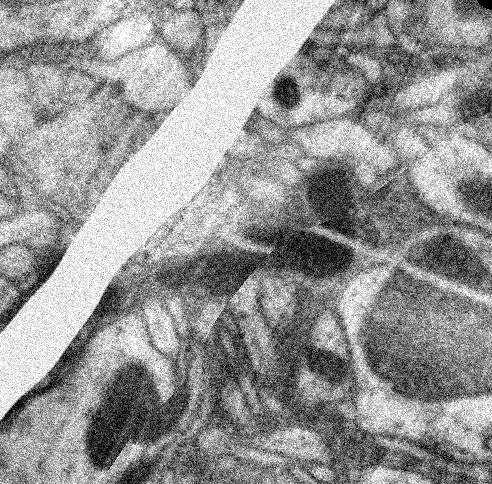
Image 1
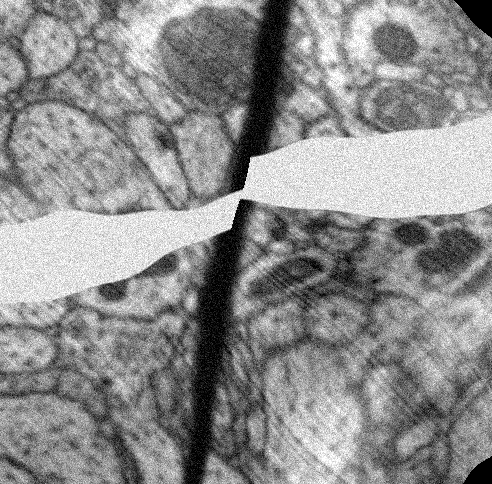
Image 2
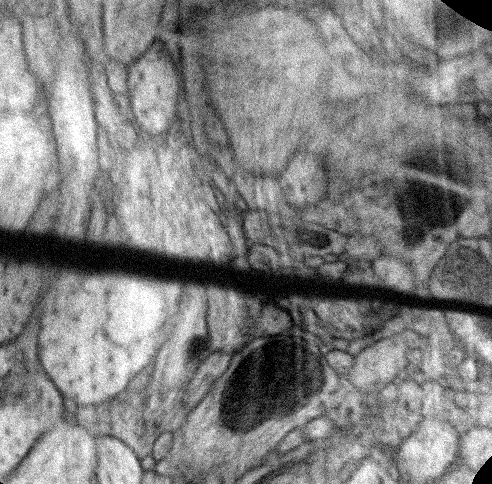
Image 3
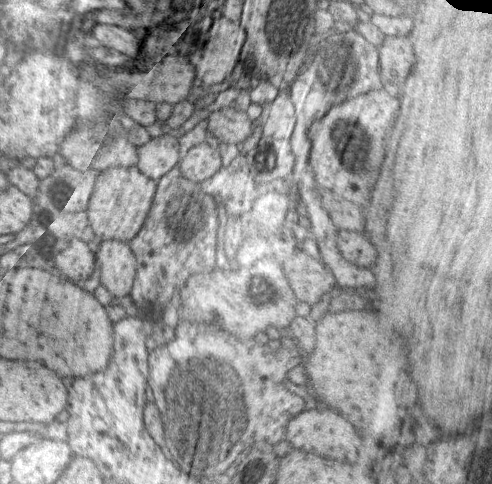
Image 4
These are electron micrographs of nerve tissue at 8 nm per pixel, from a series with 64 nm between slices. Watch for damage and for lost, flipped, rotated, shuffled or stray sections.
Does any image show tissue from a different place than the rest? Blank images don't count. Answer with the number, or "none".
1

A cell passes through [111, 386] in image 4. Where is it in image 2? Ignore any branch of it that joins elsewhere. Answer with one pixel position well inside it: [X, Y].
[116, 354]

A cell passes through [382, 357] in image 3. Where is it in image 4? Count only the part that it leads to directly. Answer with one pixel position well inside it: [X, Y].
[164, 78]

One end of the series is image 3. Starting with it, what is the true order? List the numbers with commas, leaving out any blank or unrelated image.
3, 2, 4

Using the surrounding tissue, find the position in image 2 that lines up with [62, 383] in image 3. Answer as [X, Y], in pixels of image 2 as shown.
[19, 126]

